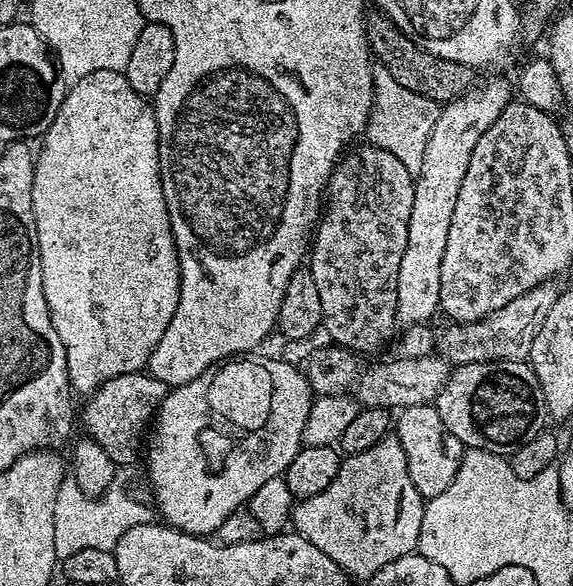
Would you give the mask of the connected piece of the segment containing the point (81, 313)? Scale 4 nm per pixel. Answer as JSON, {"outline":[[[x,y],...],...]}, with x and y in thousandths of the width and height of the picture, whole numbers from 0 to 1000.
{"outline":[[[211,121],[157,123],[157,130],[143,130],[143,137],[124,142],[113,152],[108,184],[101,184],[101,198],[94,198],[94,212],[87,212],[70,246],[70,256],[66,249],[66,261],[61,265],[63,292],[56,323],[56,360],[63,377],[63,413],[70,418],[73,491],[80,505],[87,546],[94,553],[94,567],[101,567],[101,580],[108,580],[108,594],[115,594],[119,652],[134,674],[157,676],[176,655],[199,642],[250,633],[257,626],[269,594],[276,594],[276,580],[283,580],[283,567],[290,567],[311,526],[314,445],[307,435],[307,418],[297,389],[290,341],[283,328],[279,282],[276,280],[272,191],[267,176],[253,162],[234,157],[234,150],[227,150],[220,130]]]}

